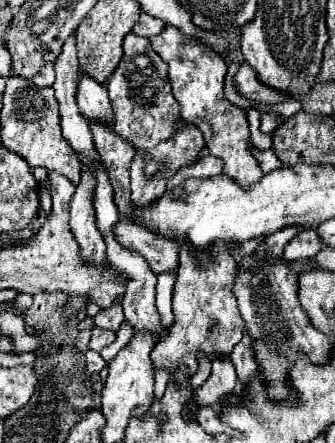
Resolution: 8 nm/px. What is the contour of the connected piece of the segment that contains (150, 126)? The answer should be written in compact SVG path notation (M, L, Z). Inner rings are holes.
M125 35L123 59L107 79L109 99L115 113L115 131L123 139L131 141L135 149L151 149L159 141L173 133L173 123L179 117L179 103L171 95L171 83L167 79L167 63L153 51L151 41L139 35Z

